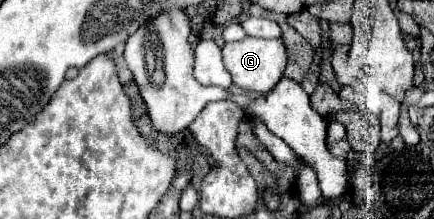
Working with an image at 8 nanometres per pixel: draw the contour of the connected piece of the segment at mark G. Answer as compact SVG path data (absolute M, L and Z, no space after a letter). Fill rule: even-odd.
M244 37L236 43L226 43L222 49L224 65L228 73L232 75L234 85L254 91L254 93L268 93L284 75L286 67L286 47L282 39L256 39L256 37Z

